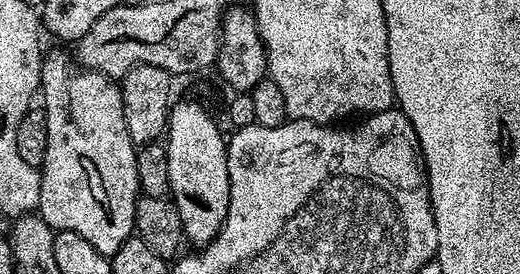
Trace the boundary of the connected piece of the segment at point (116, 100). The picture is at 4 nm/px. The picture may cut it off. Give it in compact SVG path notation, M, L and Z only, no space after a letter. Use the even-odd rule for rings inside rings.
M48 52L43 58L43 75L41 78L41 108L47 115L47 134L49 143L45 143L45 159L41 166L39 178L41 179L41 195L39 196L38 216L43 218L43 222L53 230L73 231L81 235L81 239L86 239L101 251L101 255L107 258L115 256L125 242L135 233L135 208L140 199L139 180L137 179L137 146L133 139L129 139L129 131L125 127L125 111L123 110L123 90L112 78L105 76L98 71L88 71L82 67L77 67L76 62L67 53Z

